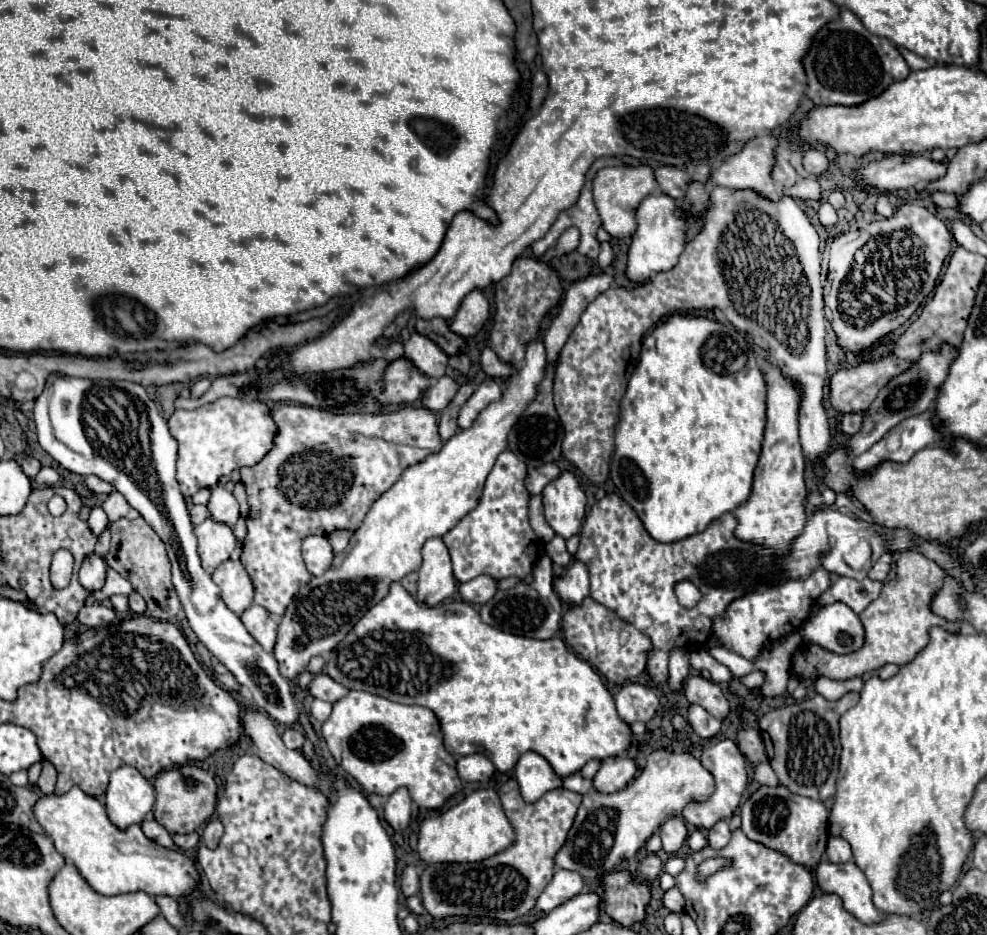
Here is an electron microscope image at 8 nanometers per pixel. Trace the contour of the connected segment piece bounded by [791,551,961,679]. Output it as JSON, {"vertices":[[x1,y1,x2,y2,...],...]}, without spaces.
{"vertices":[[901,551,895,557,895,577,887,579,881,595,859,615,865,627,865,645,849,655,835,655,813,643,801,643,791,657,791,671,799,679,815,679,817,675,829,679,849,679,881,669,887,663,899,667,913,661,913,657,929,643,929,629,943,627,949,633,959,633,961,623,947,621,931,611,931,603,941,589,947,573,931,559,917,551]]}

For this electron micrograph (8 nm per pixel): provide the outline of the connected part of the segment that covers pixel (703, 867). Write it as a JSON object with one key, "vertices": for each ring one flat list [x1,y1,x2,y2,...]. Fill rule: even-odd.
{"vertices":[[709,859,709,861,705,861,705,863,699,865,699,877,707,877,707,875,715,873,717,869,721,869,721,867,725,867,725,865,727,865,727,861,721,861,721,859]]}

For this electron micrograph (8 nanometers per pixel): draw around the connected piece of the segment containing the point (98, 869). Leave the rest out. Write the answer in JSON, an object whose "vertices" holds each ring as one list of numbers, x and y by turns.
{"vertices":[[71,787,63,795,53,793,53,795,39,797,33,805,33,815,39,821,39,825,43,827,43,831,53,839,55,849,61,855,65,855,67,861,75,863,75,867,85,877,85,881,101,895,119,895,119,893,145,891,149,895,179,897,179,895,185,895,185,893,189,893,197,887,199,873,193,867,191,859,187,859,183,853,179,853,175,849,165,849,161,845,157,845,155,841,145,837,145,833,141,831,139,825,133,825,127,831,117,829,109,821,107,813,105,813,105,807,95,797,87,797,79,787]]}

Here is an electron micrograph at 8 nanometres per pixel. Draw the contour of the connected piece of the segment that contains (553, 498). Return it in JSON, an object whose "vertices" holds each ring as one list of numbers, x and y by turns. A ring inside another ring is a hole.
{"vertices":[[565,469,553,481,549,481,543,489,543,511,551,529,569,539,571,535,581,531,585,519,587,497,579,487,573,471]]}

